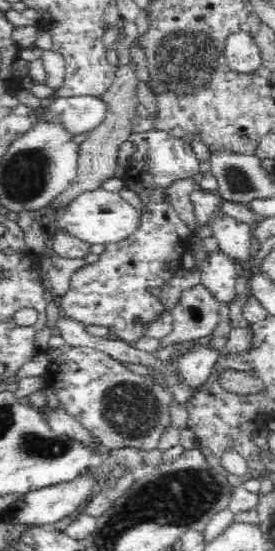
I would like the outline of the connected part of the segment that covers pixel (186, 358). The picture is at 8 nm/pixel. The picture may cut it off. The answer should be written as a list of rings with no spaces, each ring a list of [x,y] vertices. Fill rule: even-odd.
[[[195,344],[176,362],[176,375],[182,377],[182,383],[191,389],[200,389],[211,375],[213,366],[221,352],[213,350],[209,344]]]

